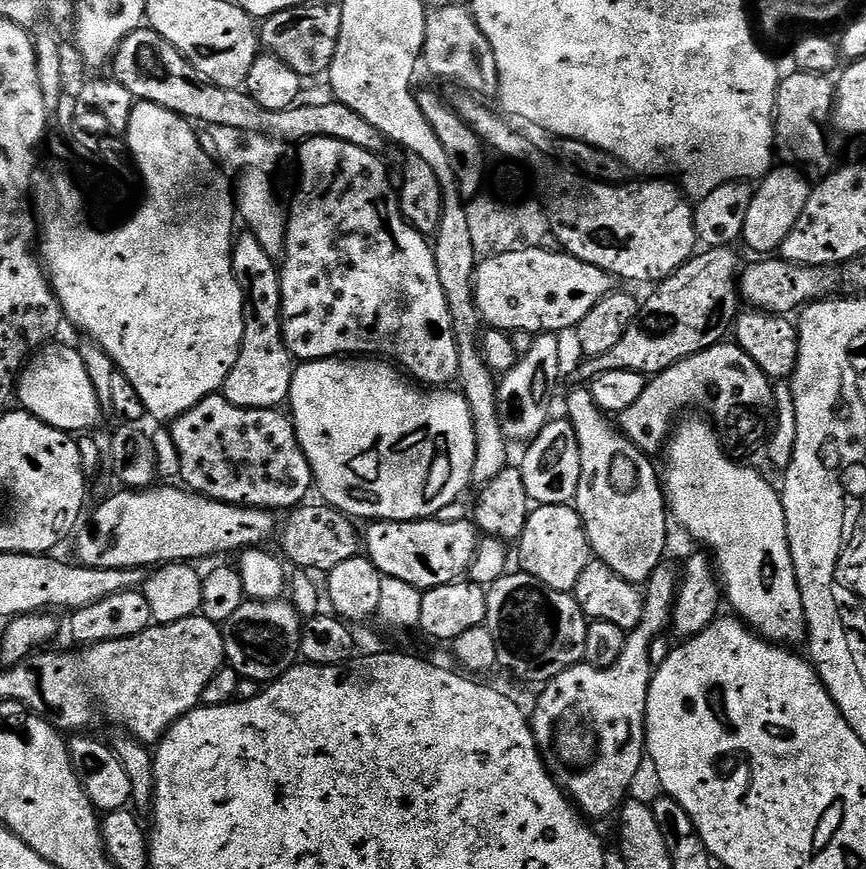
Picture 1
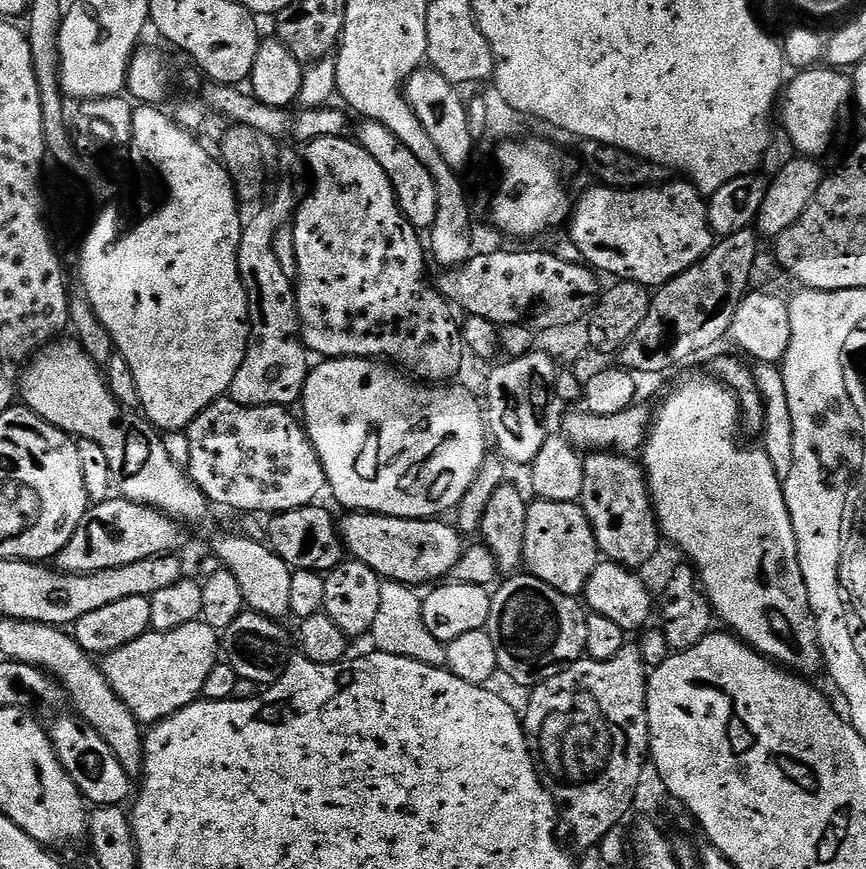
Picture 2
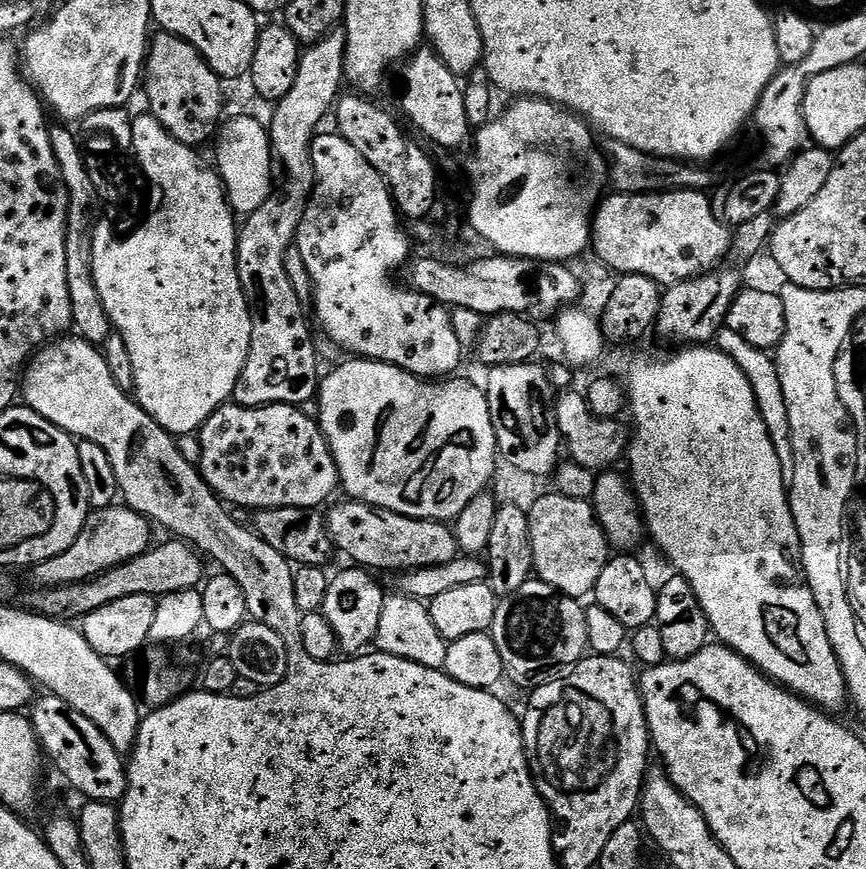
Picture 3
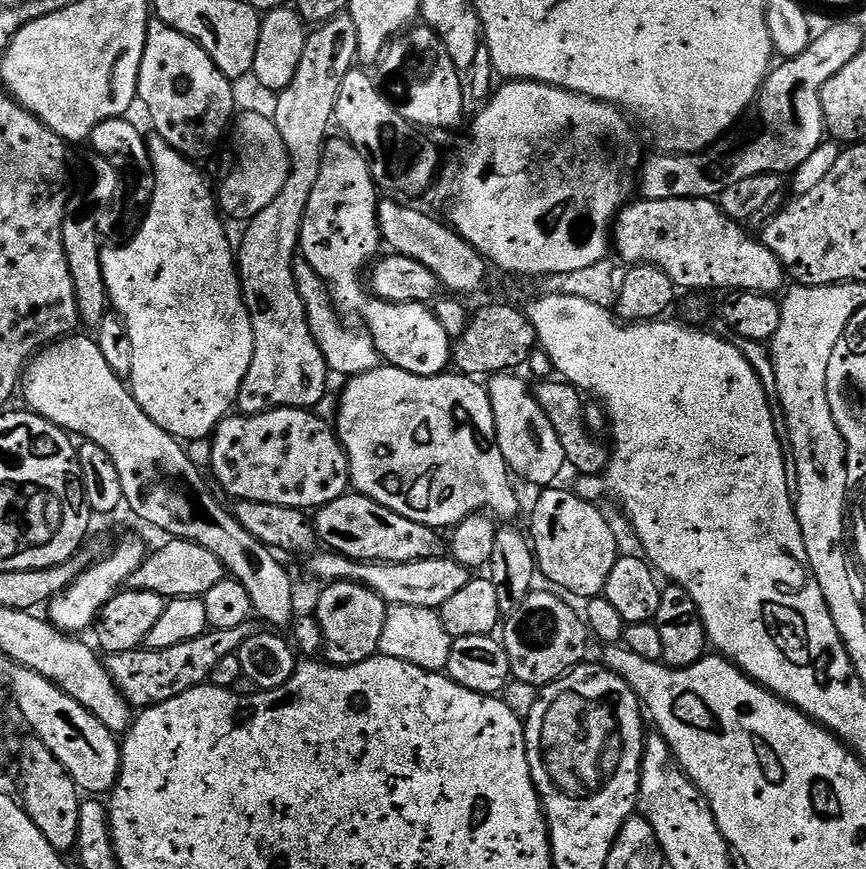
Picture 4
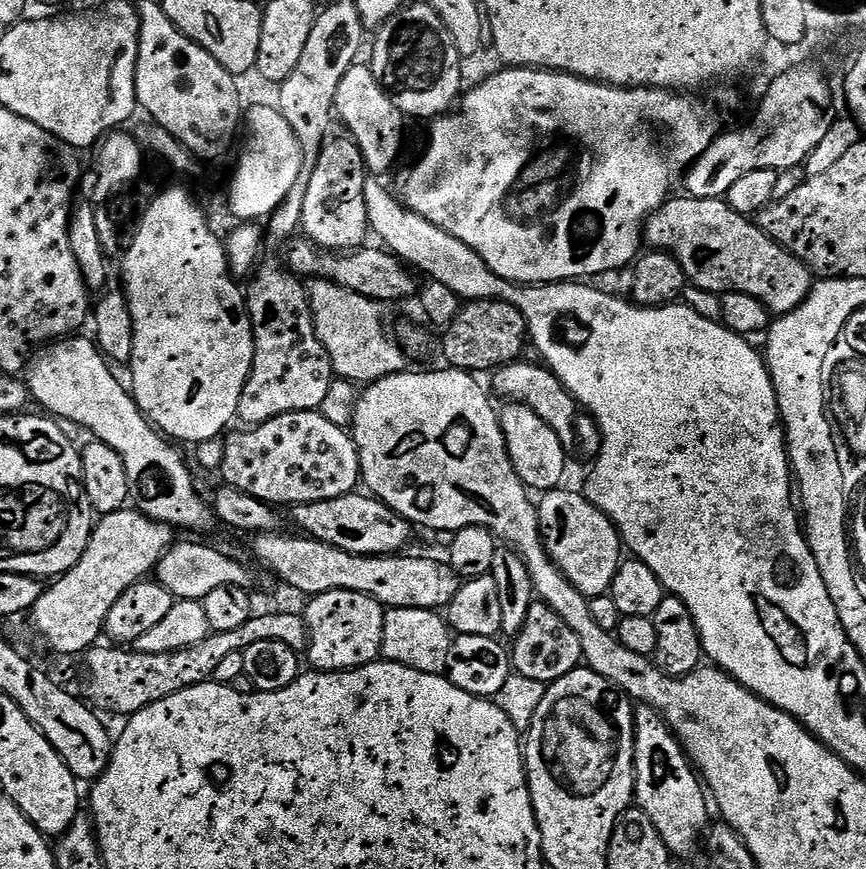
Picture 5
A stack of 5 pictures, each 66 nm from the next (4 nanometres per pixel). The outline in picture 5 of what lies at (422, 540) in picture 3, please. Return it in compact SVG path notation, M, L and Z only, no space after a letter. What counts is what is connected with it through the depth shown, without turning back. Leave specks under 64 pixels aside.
M353 494L342 498L330 498L322 502L297 504L291 509L292 520L297 524L303 535L311 536L313 540L321 540L330 546L338 546L338 550L346 550L350 554L359 556L390 556L400 554L412 540L414 526L406 518L402 518L392 508L388 508L382 501L371 494Z

